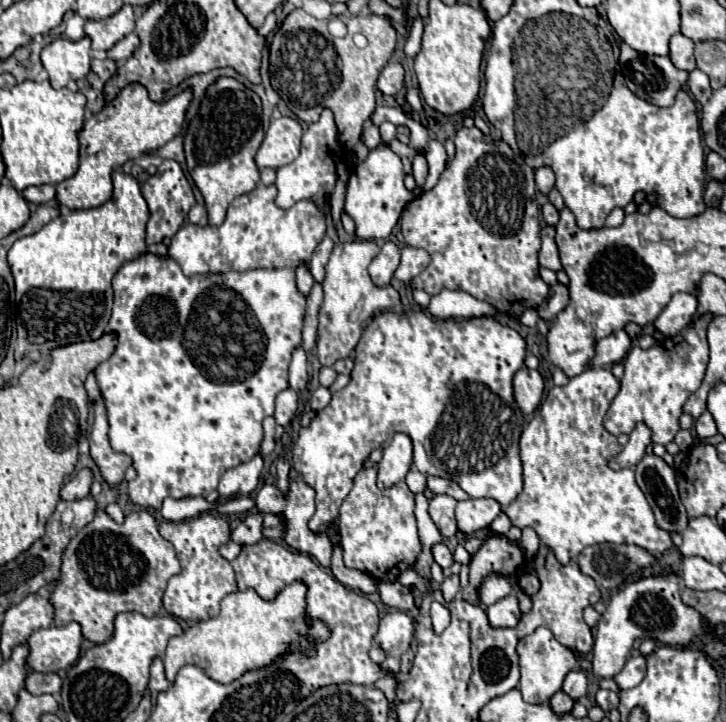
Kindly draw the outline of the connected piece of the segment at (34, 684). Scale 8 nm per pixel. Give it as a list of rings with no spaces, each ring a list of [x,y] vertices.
[[[30,672],[26,680],[26,690],[30,694],[58,694],[62,688],[62,678],[54,672],[42,674],[42,672]]]

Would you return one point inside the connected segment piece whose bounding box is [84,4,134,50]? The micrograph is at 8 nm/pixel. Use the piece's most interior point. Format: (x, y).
(105, 33)

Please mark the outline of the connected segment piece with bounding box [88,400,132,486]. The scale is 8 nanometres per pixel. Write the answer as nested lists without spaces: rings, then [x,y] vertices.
[[[92,402],[92,412],[94,412],[94,424],[92,432],[88,436],[90,440],[90,454],[94,462],[98,464],[104,480],[112,486],[116,486],[122,478],[126,468],[132,464],[132,458],[128,454],[112,450],[108,442],[108,420],[106,420],[106,408],[104,402]]]

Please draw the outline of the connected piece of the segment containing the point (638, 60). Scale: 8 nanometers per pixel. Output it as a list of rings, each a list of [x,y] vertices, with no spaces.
[[[620,44],[620,66],[622,66],[622,74],[626,78],[626,86],[630,88],[630,92],[656,106],[670,106],[674,102],[678,90],[688,80],[688,72],[676,68],[668,56],[640,54],[626,44]]]

